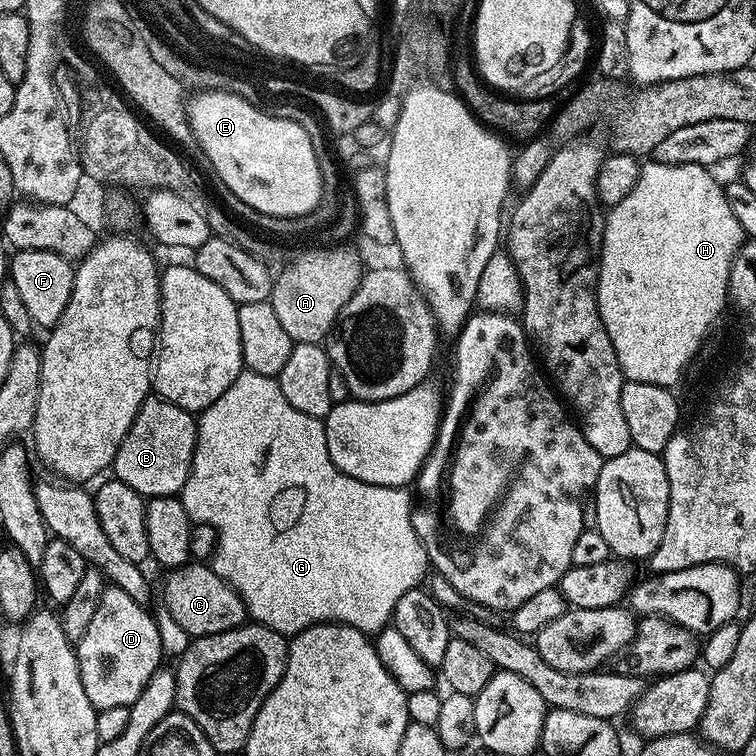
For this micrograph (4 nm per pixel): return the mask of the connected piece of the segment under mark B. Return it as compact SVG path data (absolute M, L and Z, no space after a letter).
M145 400L112 459L111 471L115 479L126 482L126 486L145 498L176 496L183 492L192 469L197 423L193 413L174 406L168 400Z

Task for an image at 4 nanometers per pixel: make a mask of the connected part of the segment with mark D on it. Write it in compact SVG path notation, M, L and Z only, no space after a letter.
M115 586L105 587L102 598L98 602L98 610L94 610L94 619L90 621L90 630L75 645L82 686L86 690L86 698L98 710L110 706L129 706L142 694L146 682L161 667L162 653L159 640L159 628L153 613L145 605L134 602L134 598Z

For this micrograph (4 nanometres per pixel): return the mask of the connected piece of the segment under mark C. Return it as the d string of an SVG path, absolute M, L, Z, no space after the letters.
M189 562L181 568L171 569L164 584L163 607L168 608L174 620L188 632L189 637L222 634L231 628L239 628L249 619L244 600L207 563Z

